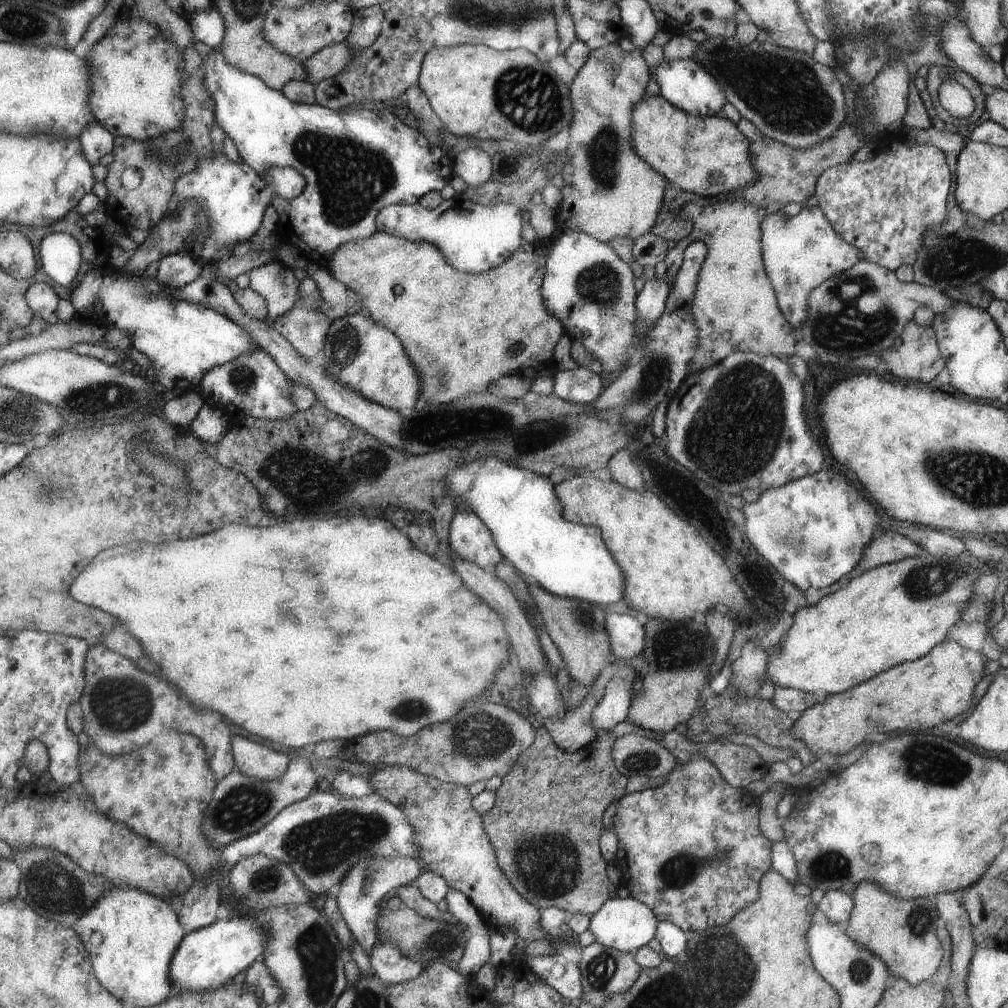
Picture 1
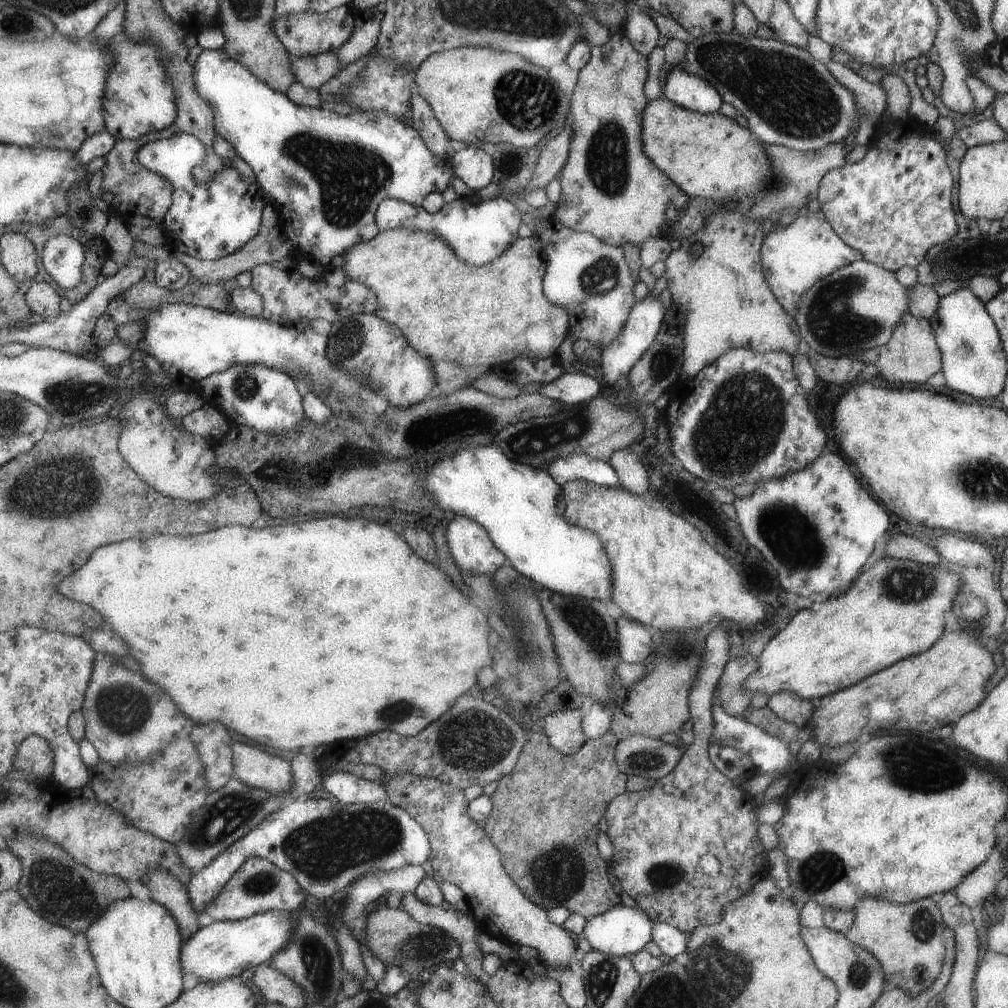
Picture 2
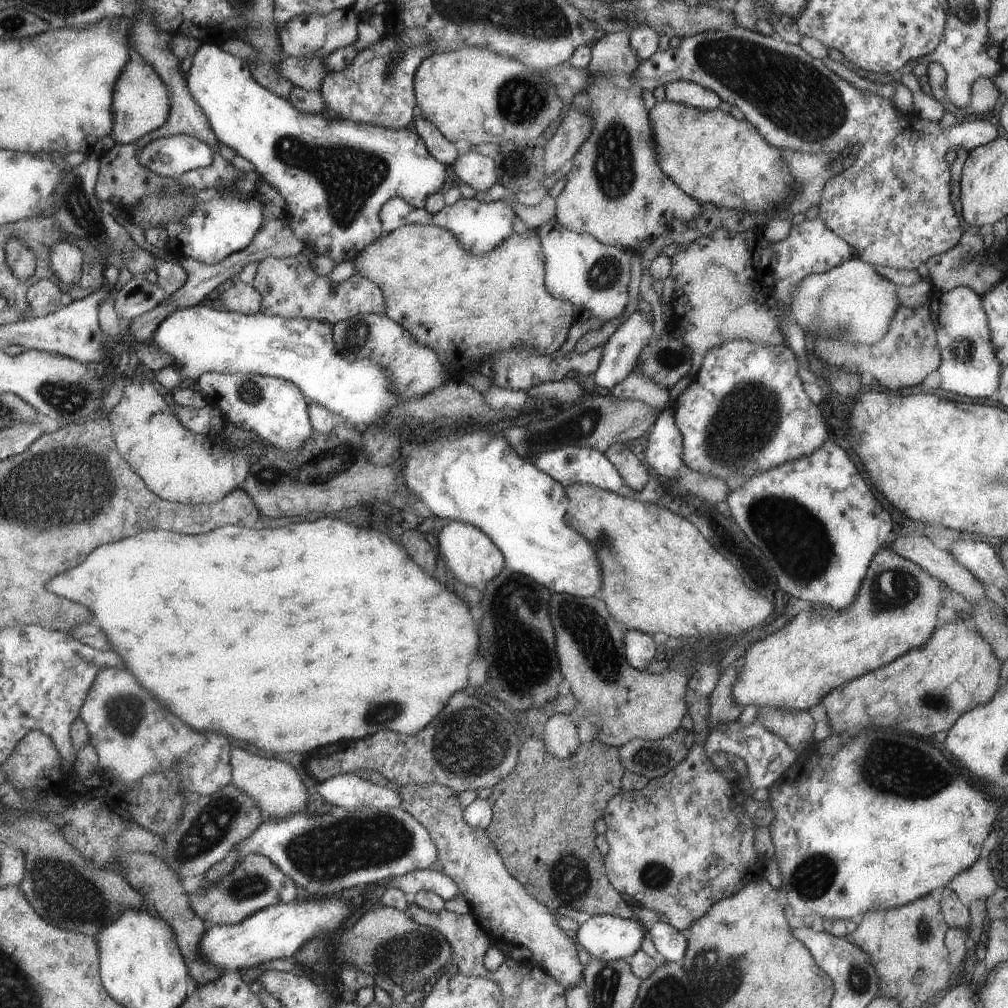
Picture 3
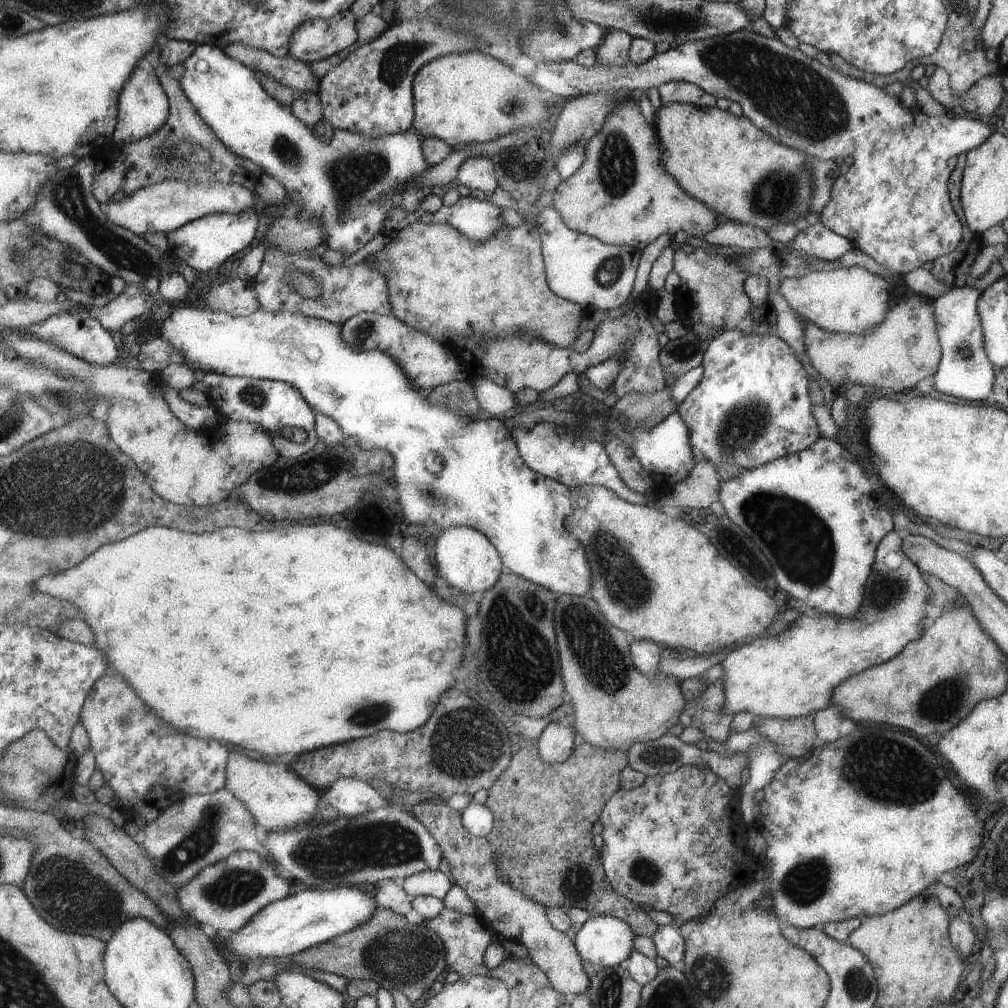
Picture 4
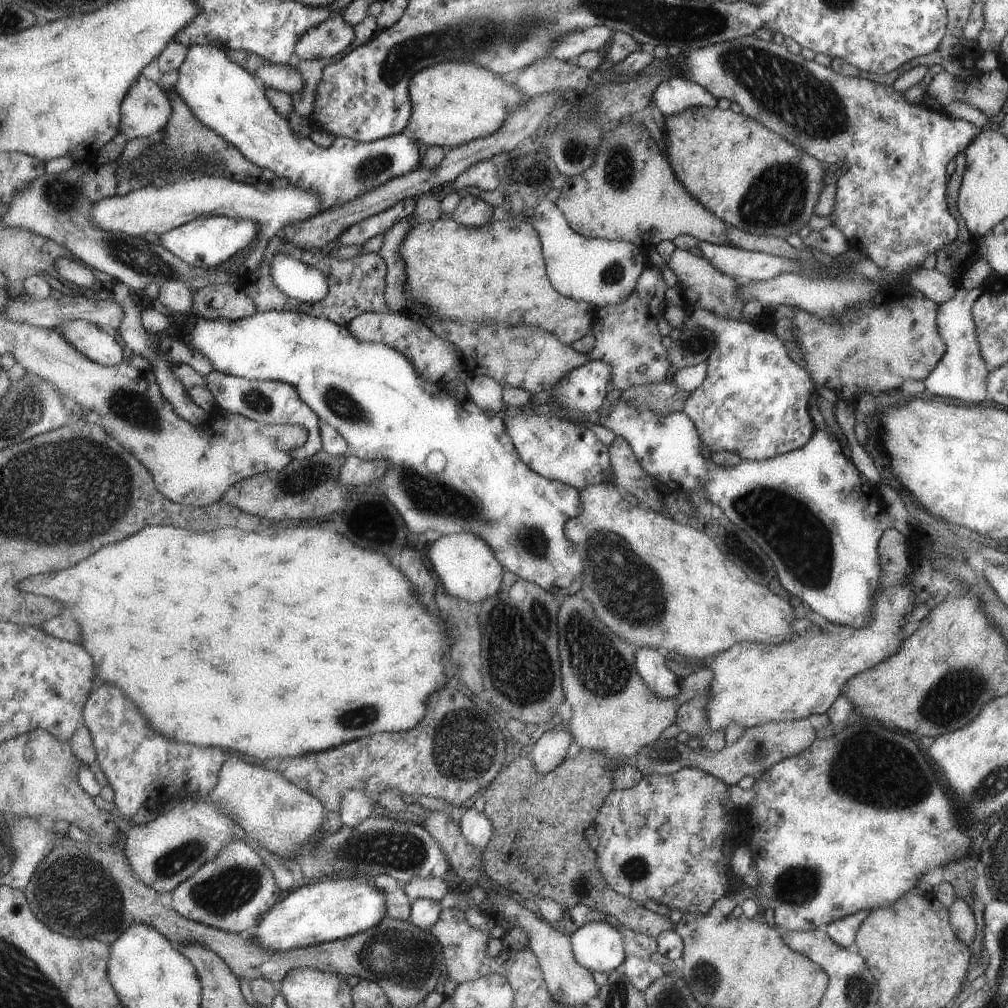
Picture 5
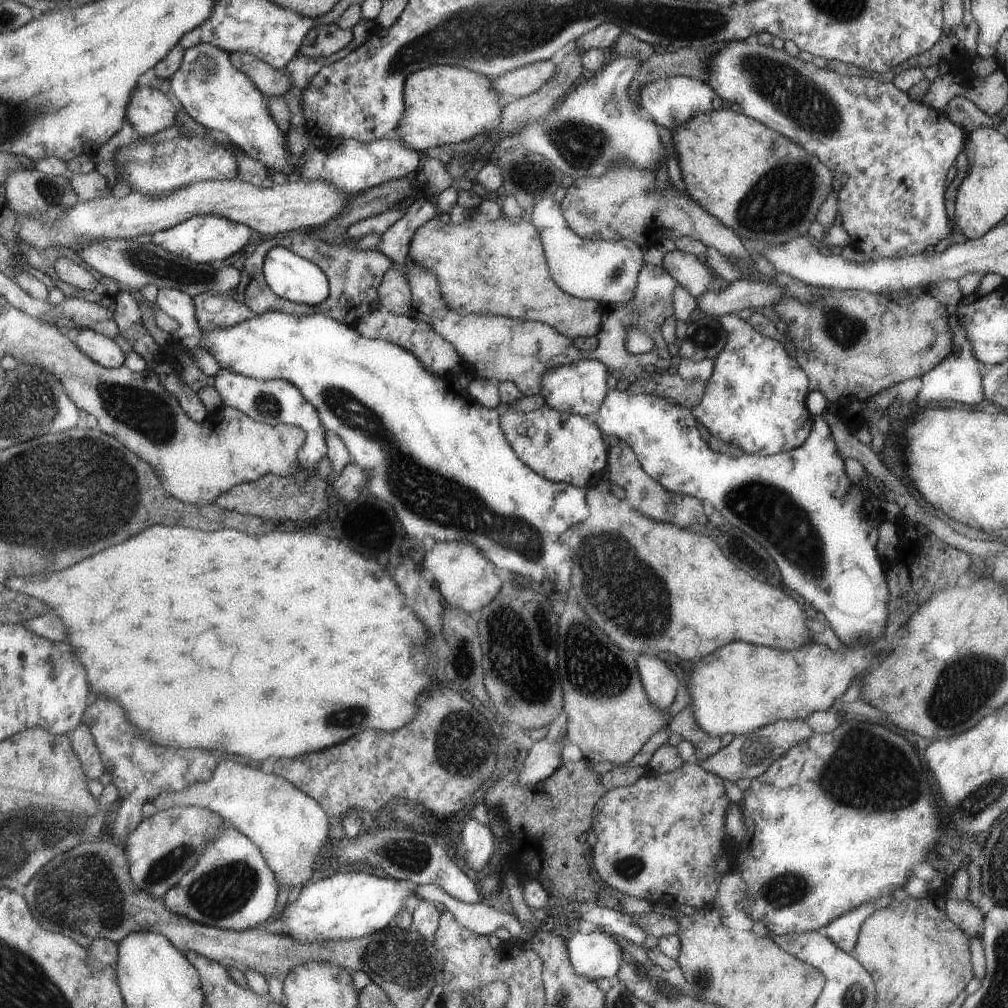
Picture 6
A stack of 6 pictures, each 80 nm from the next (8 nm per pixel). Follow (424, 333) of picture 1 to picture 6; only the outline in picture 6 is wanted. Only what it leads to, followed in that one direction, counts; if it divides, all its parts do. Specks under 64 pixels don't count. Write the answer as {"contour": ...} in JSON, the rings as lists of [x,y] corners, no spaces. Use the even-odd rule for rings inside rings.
{"contour":[[[502,214],[495,221],[467,218],[460,224],[453,224],[444,217],[433,217],[418,226],[413,233],[408,244],[408,258],[418,267],[422,266],[437,277],[443,300],[453,311],[539,321],[553,327],[571,341],[577,337],[592,337],[600,328],[600,304],[565,294],[548,273],[540,233],[531,221]]]}

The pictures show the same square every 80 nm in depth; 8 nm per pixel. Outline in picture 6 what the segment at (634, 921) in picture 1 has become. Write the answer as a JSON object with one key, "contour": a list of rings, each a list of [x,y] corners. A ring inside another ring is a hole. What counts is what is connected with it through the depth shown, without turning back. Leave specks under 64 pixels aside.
{"contour":[[[595,929],[587,934],[575,933],[566,942],[568,959],[572,969],[592,981],[598,978],[614,979],[623,964],[622,948],[613,937]]]}

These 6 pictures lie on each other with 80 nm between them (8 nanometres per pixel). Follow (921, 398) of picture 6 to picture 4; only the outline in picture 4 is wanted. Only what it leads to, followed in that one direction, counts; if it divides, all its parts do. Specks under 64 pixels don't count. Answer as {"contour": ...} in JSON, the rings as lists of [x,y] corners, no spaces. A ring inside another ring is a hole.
{"contour":[[[955,287],[949,289],[933,300],[933,314],[936,319],[936,333],[940,341],[940,364],[936,373],[932,374],[932,388],[967,400],[981,402],[990,398],[992,384],[996,376],[993,363],[984,349],[984,339],[977,302],[980,292],[971,287]]]}

